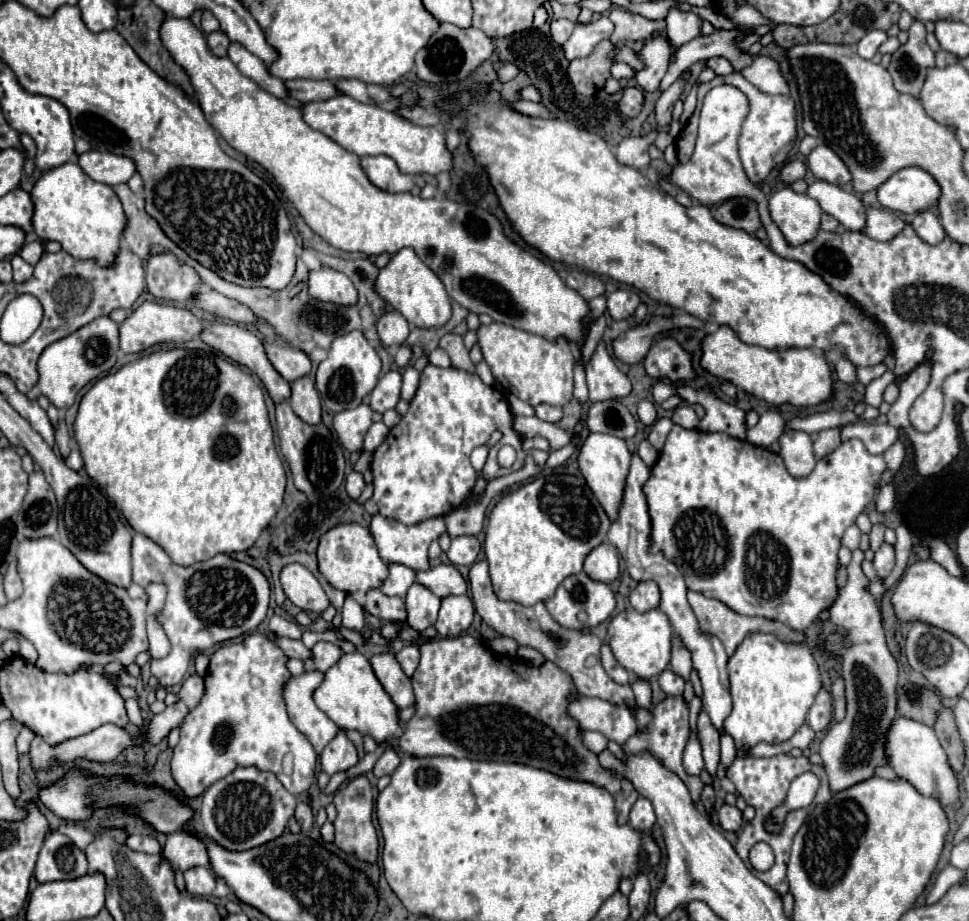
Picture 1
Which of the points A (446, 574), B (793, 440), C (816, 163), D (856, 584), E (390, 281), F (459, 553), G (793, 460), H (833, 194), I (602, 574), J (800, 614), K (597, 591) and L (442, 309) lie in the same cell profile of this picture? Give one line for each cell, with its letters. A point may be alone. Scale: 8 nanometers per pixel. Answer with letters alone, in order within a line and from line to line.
A
B G
C
D
E L
F
H
I
J
K

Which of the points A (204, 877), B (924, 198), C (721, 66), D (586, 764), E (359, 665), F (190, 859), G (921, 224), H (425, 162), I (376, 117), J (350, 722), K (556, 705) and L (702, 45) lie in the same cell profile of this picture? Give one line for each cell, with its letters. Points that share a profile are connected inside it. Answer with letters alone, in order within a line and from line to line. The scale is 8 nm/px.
A
B
C
D K
E J
F
G
H I
L

